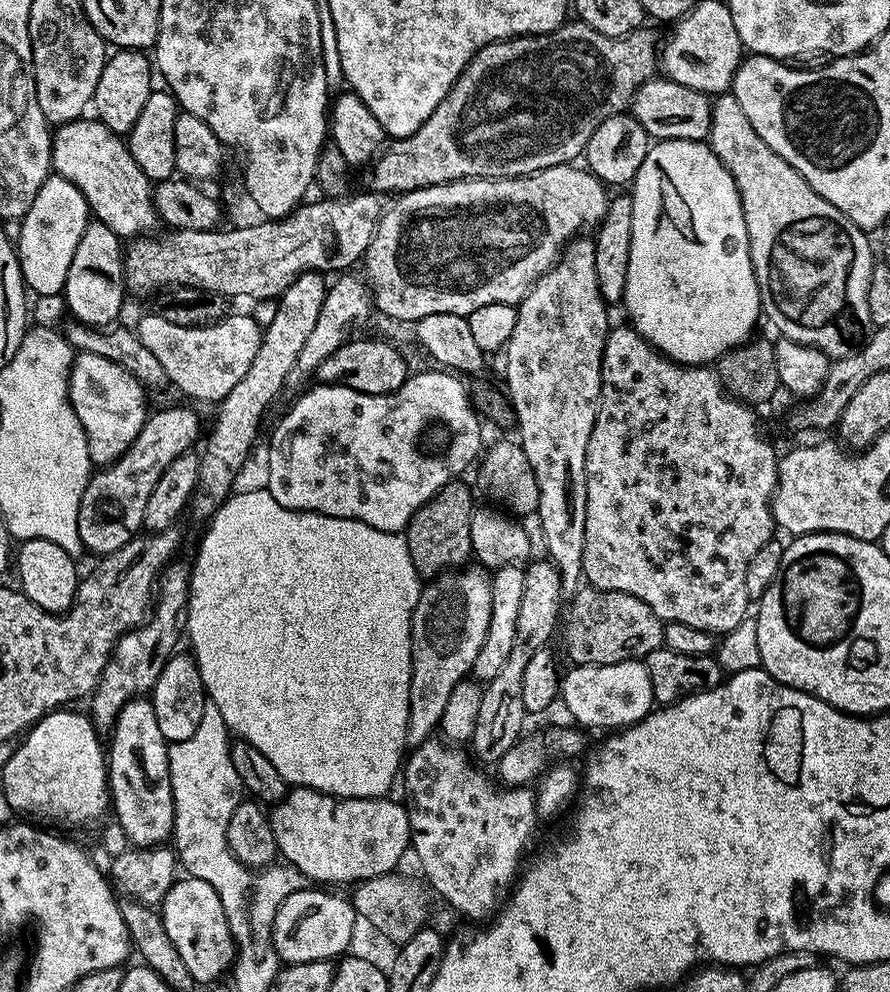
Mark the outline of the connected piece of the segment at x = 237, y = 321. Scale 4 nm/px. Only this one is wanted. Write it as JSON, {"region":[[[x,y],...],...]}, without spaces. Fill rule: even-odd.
{"region":[[[149,314],[134,324],[136,337],[162,362],[162,370],[168,375],[168,384],[196,400],[219,402],[242,382],[246,370],[258,354],[262,326],[251,314],[229,314],[217,324],[202,326],[174,326],[166,318]]]}

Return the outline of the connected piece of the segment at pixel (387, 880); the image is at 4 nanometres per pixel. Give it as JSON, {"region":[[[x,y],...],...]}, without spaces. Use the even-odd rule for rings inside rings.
{"region":[[[394,871],[363,880],[353,887],[354,894],[351,893],[350,896],[356,915],[369,919],[392,944],[399,948],[427,927],[430,898],[432,899],[427,883],[419,875],[416,877],[401,874]]]}

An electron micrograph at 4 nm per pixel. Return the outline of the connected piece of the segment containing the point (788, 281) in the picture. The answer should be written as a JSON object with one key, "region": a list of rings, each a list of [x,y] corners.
{"region":[[[720,94],[712,100],[712,125],[708,131],[709,146],[718,154],[722,166],[730,170],[738,186],[742,202],[742,214],[746,218],[746,234],[750,242],[750,258],[756,281],[760,287],[760,303],[763,315],[780,331],[785,340],[808,344],[839,358],[853,351],[865,339],[870,328],[868,291],[870,274],[874,267],[872,248],[868,245],[869,233],[858,227],[838,206],[830,206],[822,194],[818,194],[778,153],[770,150],[766,142],[750,126],[750,118],[738,106],[730,94]]]}

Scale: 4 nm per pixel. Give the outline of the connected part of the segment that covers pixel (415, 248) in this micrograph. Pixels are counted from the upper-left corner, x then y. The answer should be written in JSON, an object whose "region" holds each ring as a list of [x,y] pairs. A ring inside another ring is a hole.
{"region":[[[559,164],[544,168],[541,172],[532,172],[528,176],[509,176],[507,178],[481,178],[479,180],[455,180],[453,184],[439,184],[429,188],[419,188],[403,193],[392,209],[381,215],[374,238],[364,251],[362,261],[363,275],[372,293],[374,308],[377,313],[389,316],[392,320],[415,322],[426,318],[426,314],[458,314],[468,317],[478,306],[490,306],[494,302],[519,305],[526,293],[532,289],[549,268],[556,265],[566,245],[577,235],[579,228],[595,229],[600,219],[606,214],[610,192],[606,185],[589,172],[587,167]]]}

